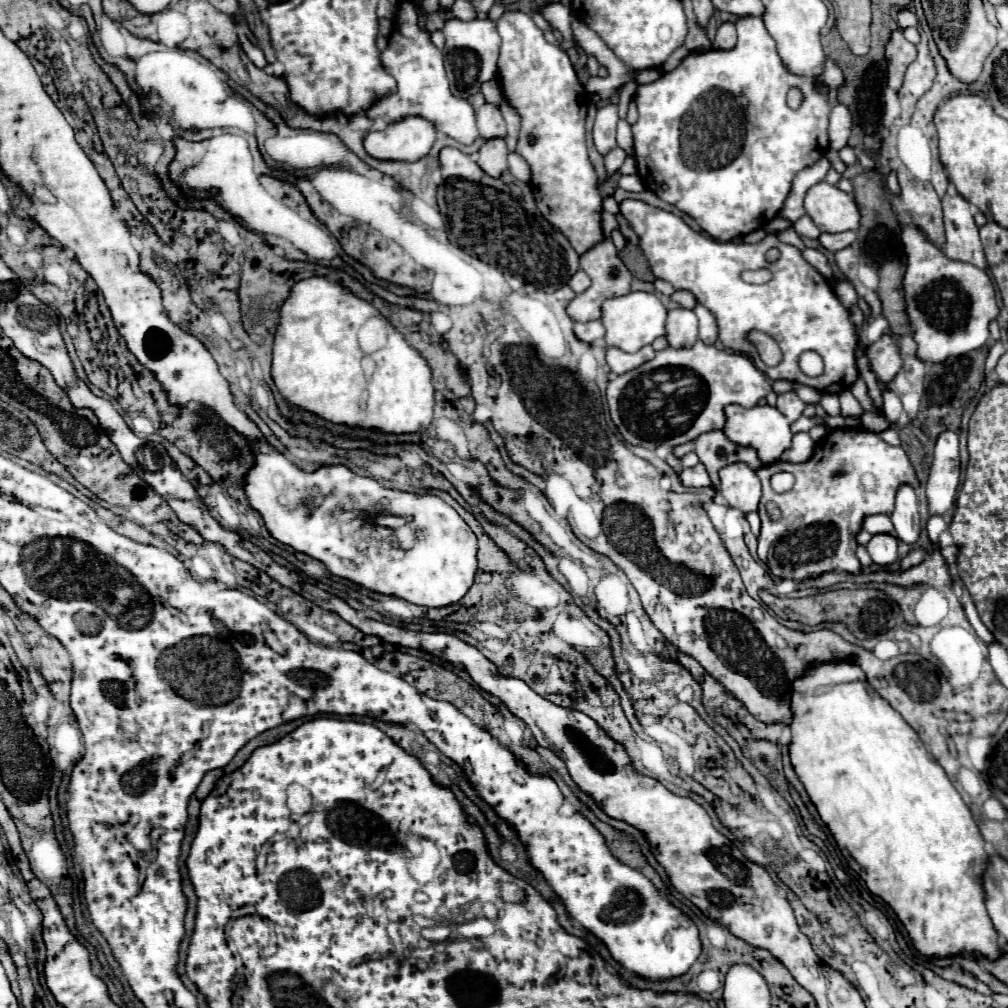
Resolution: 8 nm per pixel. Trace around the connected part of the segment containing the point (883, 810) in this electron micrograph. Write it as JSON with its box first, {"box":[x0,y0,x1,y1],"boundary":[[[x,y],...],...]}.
{"box":[790,660,1000,958],"boundary":[[[826,660],[820,664],[810,666],[802,676],[798,676],[792,684],[792,698],[790,698],[790,708],[792,708],[792,722],[790,722],[790,730],[792,730],[792,744],[790,744],[790,760],[792,766],[798,774],[798,778],[802,780],[810,800],[814,802],[820,818],[826,822],[826,826],[830,828],[834,840],[838,842],[842,854],[846,856],[848,864],[852,870],[856,870],[862,880],[866,882],[866,886],[870,888],[872,894],[884,898],[892,910],[898,914],[898,918],[902,920],[902,924],[906,926],[914,946],[918,948],[918,952],[922,952],[924,956],[950,956],[950,954],[972,954],[972,952],[980,952],[986,958],[998,958],[1000,956],[1000,948],[996,946],[996,930],[990,922],[990,916],[986,912],[984,906],[984,892],[980,886],[980,878],[982,872],[986,868],[986,848],[984,848],[984,840],[978,832],[976,822],[972,820],[972,814],[968,810],[968,806],[964,804],[962,796],[958,794],[958,790],[954,788],[954,784],[948,780],[946,772],[942,770],[942,766],[934,760],[934,756],[926,750],[924,742],[920,740],[920,736],[916,734],[916,730],[900,716],[900,712],[896,712],[888,700],[884,700],[866,680],[864,680],[864,672],[860,666],[852,664],[852,660]]]}

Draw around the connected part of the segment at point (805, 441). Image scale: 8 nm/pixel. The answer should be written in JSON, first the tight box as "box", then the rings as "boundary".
{"box":[780,432,814,464],"boundary":[[[800,432],[800,434],[794,436],[794,448],[792,448],[792,450],[786,450],[780,460],[782,460],[782,462],[794,462],[794,464],[798,464],[798,462],[808,462],[808,460],[812,458],[812,452],[814,452],[814,442],[812,442],[812,438],[810,438],[808,434]]]}

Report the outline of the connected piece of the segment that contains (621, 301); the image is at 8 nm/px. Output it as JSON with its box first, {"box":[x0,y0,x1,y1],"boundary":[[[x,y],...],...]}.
{"box":[602,292,668,352],"boundary":[[[630,292],[626,296],[616,296],[604,300],[602,304],[602,324],[606,326],[606,346],[618,346],[624,352],[636,352],[656,338],[666,336],[666,316],[668,310],[656,294],[650,292]]]}

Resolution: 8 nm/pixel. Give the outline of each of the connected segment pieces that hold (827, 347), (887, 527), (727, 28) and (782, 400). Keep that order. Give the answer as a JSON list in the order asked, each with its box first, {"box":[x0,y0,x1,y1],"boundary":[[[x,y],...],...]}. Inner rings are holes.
[{"box":[620,200,858,394],"boundary":[[[624,200],[620,204],[620,212],[640,236],[640,248],[648,258],[654,276],[670,282],[676,290],[690,290],[696,300],[714,314],[722,344],[752,358],[756,368],[770,380],[792,380],[830,394],[840,394],[858,380],[858,334],[850,320],[850,310],[838,300],[830,282],[804,260],[796,246],[784,244],[772,234],[758,244],[716,242],[688,228],[680,216],[640,200]],[[768,248],[780,250],[780,258],[776,262],[768,262],[764,258]],[[760,268],[768,268],[772,272],[770,282],[756,286],[746,284],[740,278],[744,270]],[[750,330],[760,330],[778,342],[782,350],[782,362],[778,366],[770,368],[762,362],[756,346],[748,340]],[[806,350],[818,352],[824,360],[824,372],[816,378],[806,376],[798,366],[798,358]]]},{"box":[862,516,894,534],"boundary":[[[866,516],[862,528],[870,534],[880,534],[880,532],[888,532],[894,534],[894,526],[890,522],[888,516]]]},{"box":[712,22,736,50],"boundary":[[[724,22],[724,24],[720,24],[712,48],[728,50],[728,48],[734,48],[734,44],[736,44],[736,28],[734,28],[734,24],[732,24],[732,22]]]},{"box":[776,392,806,422],"boundary":[[[784,392],[784,394],[779,394],[777,397],[776,408],[778,408],[784,416],[788,416],[790,422],[794,422],[794,420],[798,420],[798,418],[802,416],[804,406],[806,406],[806,404],[798,398],[796,392]]]}]

